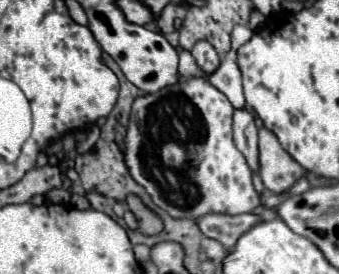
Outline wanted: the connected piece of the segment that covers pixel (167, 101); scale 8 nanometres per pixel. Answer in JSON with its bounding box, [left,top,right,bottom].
[125,78,261,218]

